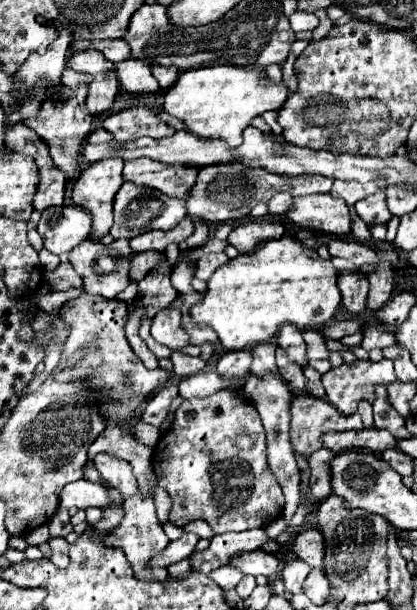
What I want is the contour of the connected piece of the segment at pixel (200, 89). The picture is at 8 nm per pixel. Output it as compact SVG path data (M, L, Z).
M207 65L185 71L165 95L163 109L185 123L185 129L201 139L221 139L235 149L243 143L243 131L253 117L281 107L287 99L283 83L271 85L263 71L227 65Z

